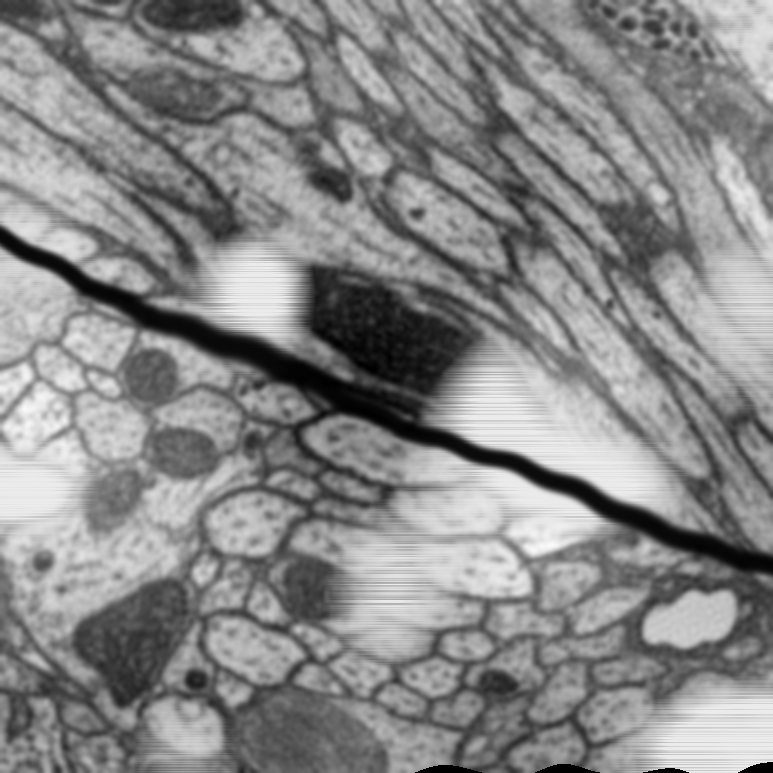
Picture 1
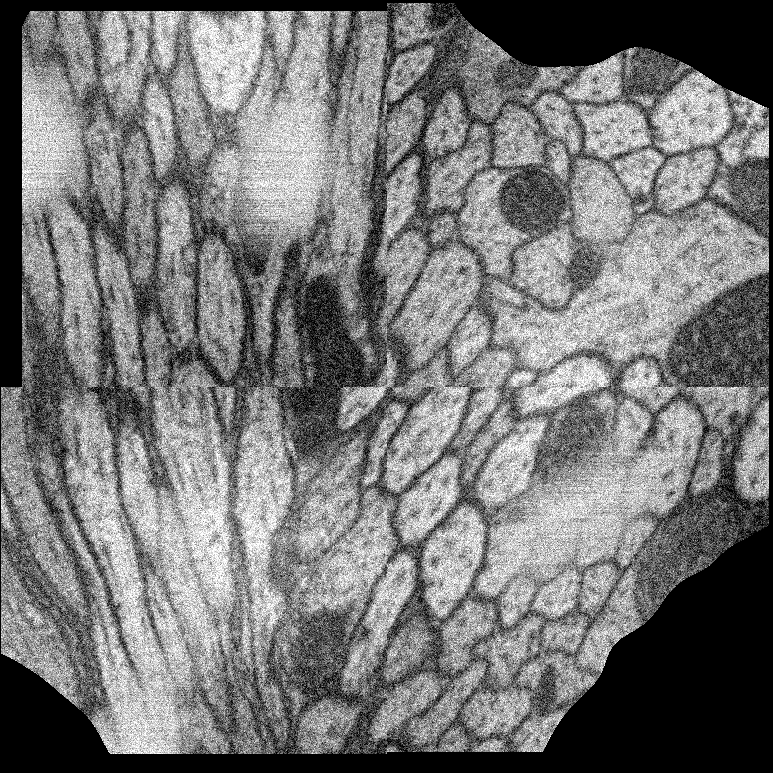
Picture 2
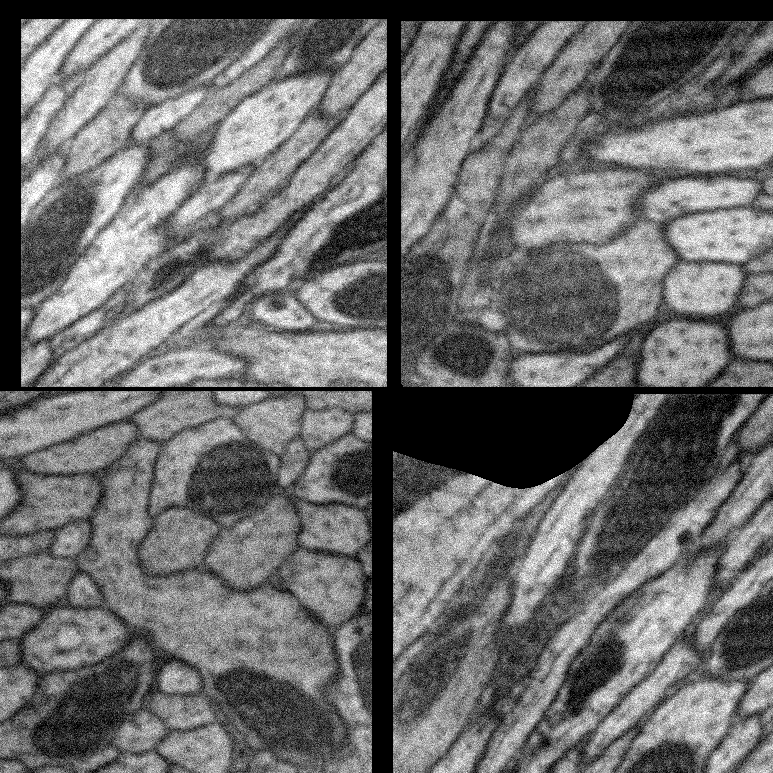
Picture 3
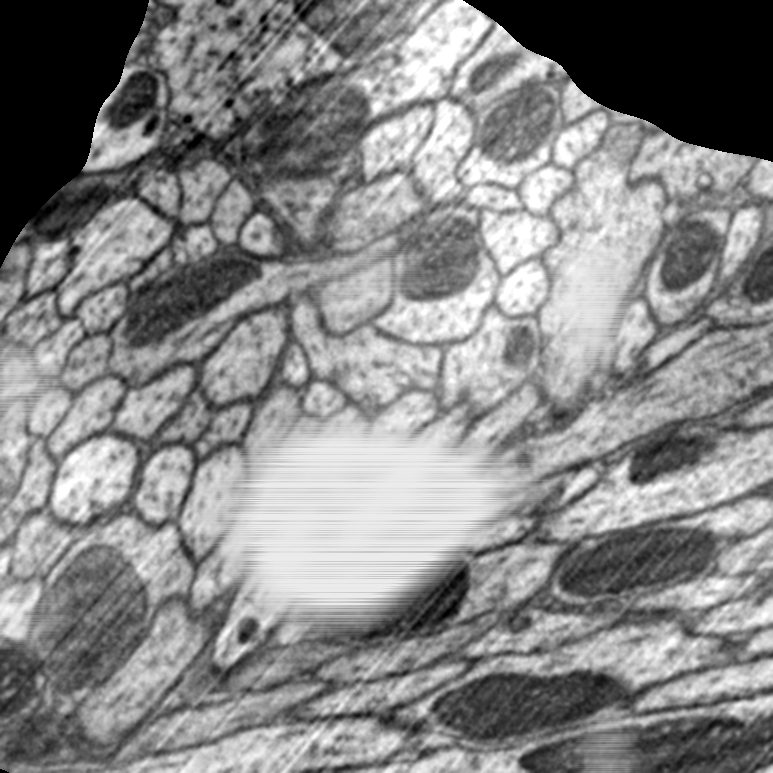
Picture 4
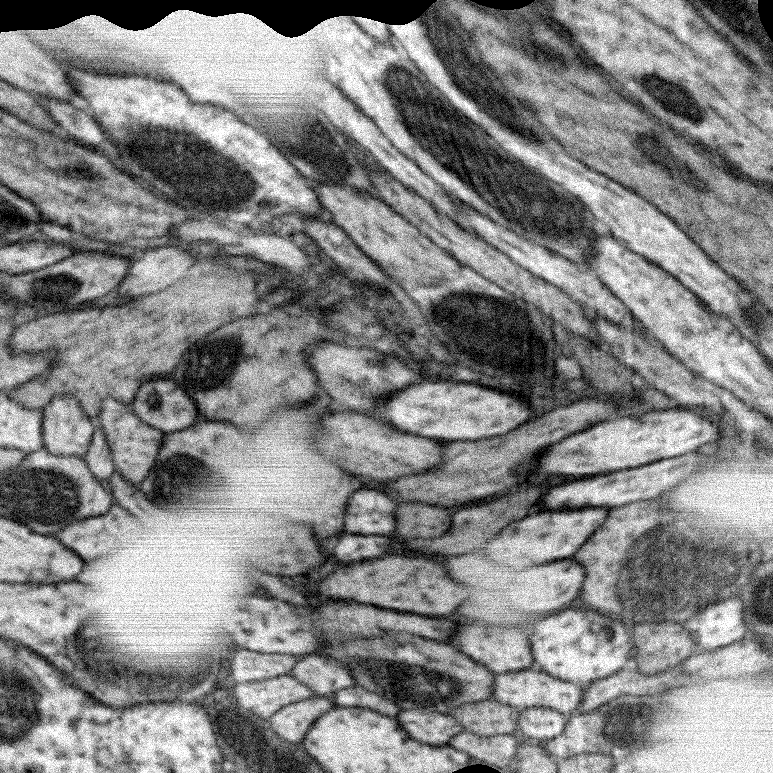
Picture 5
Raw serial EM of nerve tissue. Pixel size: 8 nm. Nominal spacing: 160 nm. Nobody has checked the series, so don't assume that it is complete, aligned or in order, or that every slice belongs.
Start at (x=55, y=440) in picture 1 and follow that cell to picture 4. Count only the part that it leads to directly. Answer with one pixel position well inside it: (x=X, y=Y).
(x=434, y=167)

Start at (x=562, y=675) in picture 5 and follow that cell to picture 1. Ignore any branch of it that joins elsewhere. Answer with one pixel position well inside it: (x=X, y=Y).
(x=488, y=569)

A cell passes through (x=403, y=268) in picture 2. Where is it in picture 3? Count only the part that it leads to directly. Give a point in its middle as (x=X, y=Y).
(x=98, y=449)

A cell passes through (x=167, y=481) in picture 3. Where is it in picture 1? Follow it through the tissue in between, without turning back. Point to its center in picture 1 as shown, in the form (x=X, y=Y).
(x=167, y=359)

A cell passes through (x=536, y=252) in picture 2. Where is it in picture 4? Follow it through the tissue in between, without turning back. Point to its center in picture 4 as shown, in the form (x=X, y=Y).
(x=348, y=302)

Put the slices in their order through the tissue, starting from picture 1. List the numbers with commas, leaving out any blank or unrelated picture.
1, 2, 3, 4, 5

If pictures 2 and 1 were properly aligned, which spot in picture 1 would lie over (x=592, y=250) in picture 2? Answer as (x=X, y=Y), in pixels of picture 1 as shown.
(x=175, y=446)

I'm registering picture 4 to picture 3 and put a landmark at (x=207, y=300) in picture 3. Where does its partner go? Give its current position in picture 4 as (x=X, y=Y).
(x=618, y=387)

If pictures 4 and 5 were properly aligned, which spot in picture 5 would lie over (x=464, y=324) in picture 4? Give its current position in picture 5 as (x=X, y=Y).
(x=205, y=439)

